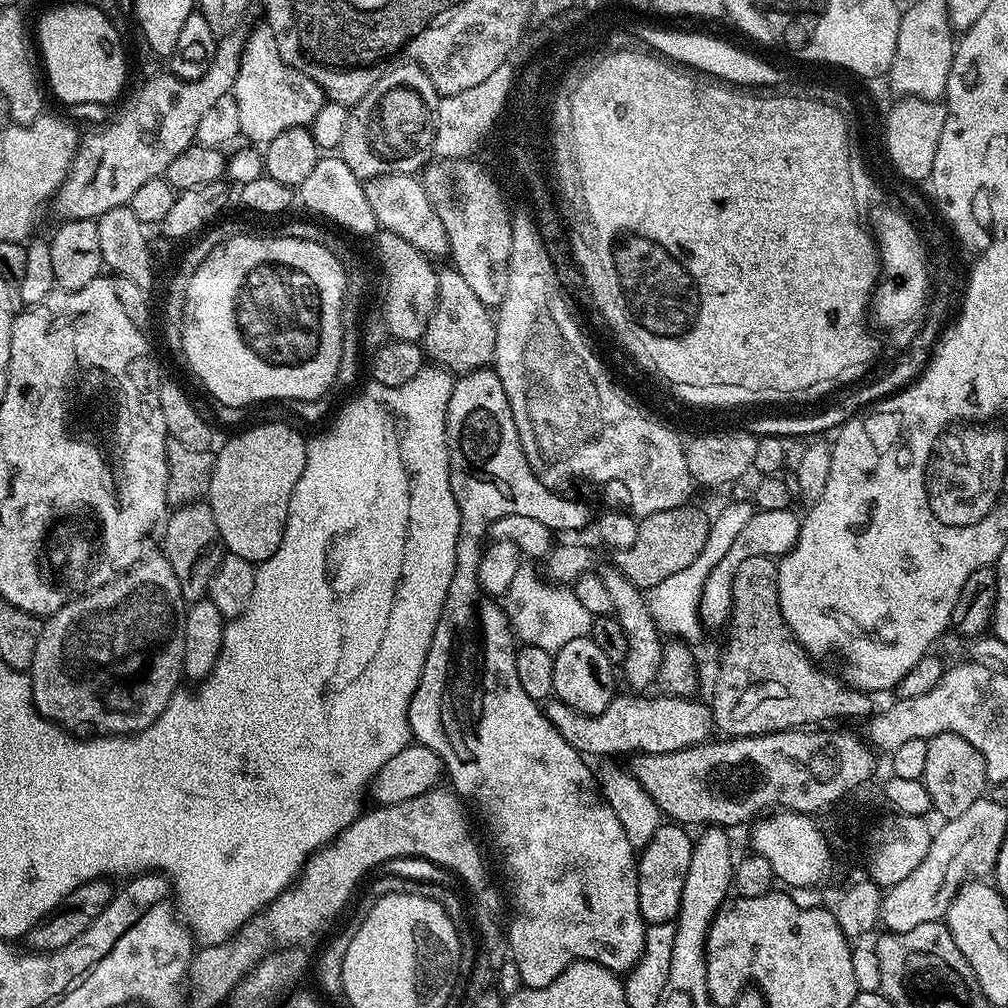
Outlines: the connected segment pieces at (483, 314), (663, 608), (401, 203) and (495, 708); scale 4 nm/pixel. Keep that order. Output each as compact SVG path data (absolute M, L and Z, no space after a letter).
M451 266L437 271L436 308L424 331L422 347L427 359L449 374L476 372L488 368L496 358L496 322L493 313L474 295L474 290Z
M736 498L733 501L733 504L726 505L717 516L711 517L706 546L702 546L702 554L698 554L698 558L694 558L694 562L690 562L690 566L686 566L678 574L673 574L671 578L658 582L658 586L647 589L650 614L654 618L657 628L661 633L668 635L669 632L668 636L677 641L693 642L692 640L699 638L700 632L702 633L700 599L703 587L706 586L706 580L710 578L710 572L714 570L714 566L718 566L718 562L722 562L726 550L730 550L730 546L734 546L734 538L742 535L750 522L754 511L753 505L744 498Z
M386 174L363 181L363 185L366 202L370 202L370 210L374 210L376 223L383 231L398 234L398 238L406 238L410 246L429 258L448 256L448 239L442 220L438 214L434 214L434 206L430 206L430 198L423 183L415 175Z
M457 574L452 577L450 582L450 590L446 590L446 602L442 606L442 614L438 618L438 626L434 630L434 638L430 642L430 650L426 654L426 662L422 670L422 678L418 682L418 690L414 690L414 698L408 707L408 727L411 735L414 737L415 743L426 746L430 750L434 750L434 754L440 756L440 760L445 766L447 779L452 779L450 783L451 791L460 797L461 801L473 804L478 811L484 815L484 820L488 823L490 831L496 835L496 844L500 847L500 856L504 859L504 864L508 867L508 880L512 883L512 892L516 897L512 900L512 908L516 911L516 917L509 924L506 924L506 935L509 944L510 956L515 960L518 966L518 973L521 974L521 982L526 988L541 988L542 986L550 986L550 982L554 982L558 978L558 974L562 974L566 970L566 966L570 966L573 960L589 960L595 964L606 966L612 972L617 974L627 974L632 971L633 966L640 960L640 955L644 949L644 929L646 927L642 914L638 910L638 874L636 873L637 853L634 851L630 838L626 838L626 830L622 830L622 822L618 822L618 814L614 814L614 810L610 810L610 806L603 798L603 795L594 787L594 772L588 769L589 761L585 759L581 753L574 750L574 746L570 746L570 742L566 742L566 738L562 738L562 734L558 734L558 730L554 730L554 726L548 721L544 715L544 709L537 701L530 698L530 694L526 694L526 690L522 690L521 684L518 683L518 670L516 669L516 649L518 641L513 633L511 624L508 623L508 613L503 607L500 608L495 599L482 598L480 591L480 583L475 574Z

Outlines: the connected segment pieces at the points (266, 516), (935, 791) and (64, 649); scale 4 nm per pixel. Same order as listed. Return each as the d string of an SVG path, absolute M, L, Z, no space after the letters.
M260 424L232 436L217 451L206 503L217 522L220 543L229 553L259 564L282 542L290 498L306 466L308 440L288 424Z
M938 732L928 739L926 746L926 770L922 770L922 780L926 786L926 794L930 794L932 812L944 820L958 818L958 814L974 806L985 795L990 781L986 774L986 762L966 738L958 738L958 734Z
M163 554L148 556L140 560L125 576L117 575L103 588L94 588L77 596L66 606L62 606L52 616L44 620L44 629L38 638L38 646L34 649L34 662L30 669L32 682L32 701L42 716L59 724L61 728L73 734L99 734L102 736L131 736L134 732L141 732L152 725L153 722L166 710L170 698L181 687L180 680L184 676L184 613L186 601L182 586L179 585L178 575Z

